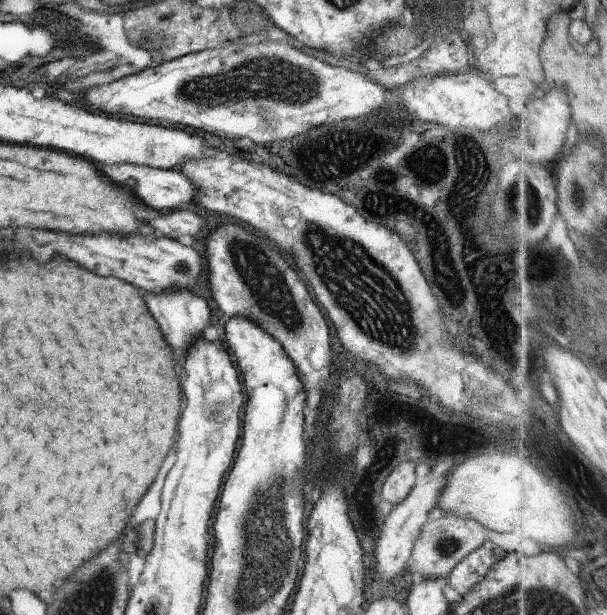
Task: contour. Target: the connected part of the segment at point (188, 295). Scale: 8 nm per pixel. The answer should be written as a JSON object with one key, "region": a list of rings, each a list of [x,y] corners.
{"region":[[[165,290],[159,294],[145,294],[145,304],[151,312],[151,316],[157,320],[167,344],[173,348],[175,354],[183,354],[187,346],[193,342],[195,336],[199,336],[207,322],[209,322],[209,310],[205,306],[205,300],[201,295],[195,294],[190,290]]]}

